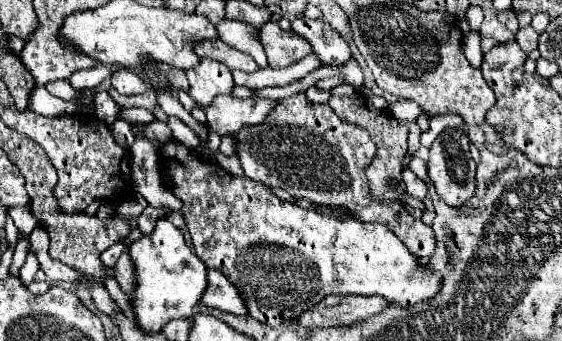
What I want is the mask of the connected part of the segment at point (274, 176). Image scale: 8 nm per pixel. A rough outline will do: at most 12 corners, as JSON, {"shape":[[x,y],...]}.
{"shape":[[306,93],[240,129],[248,179],[382,223],[414,257],[434,231],[376,201],[366,129]]}

